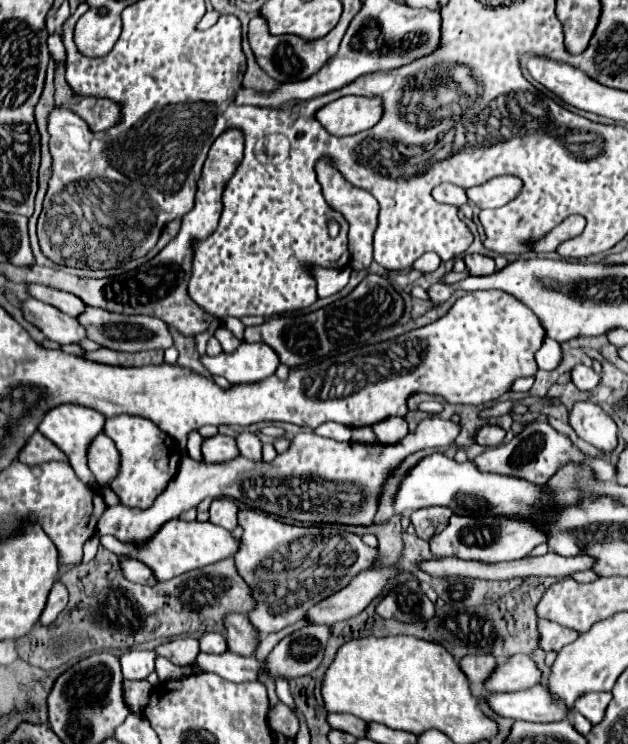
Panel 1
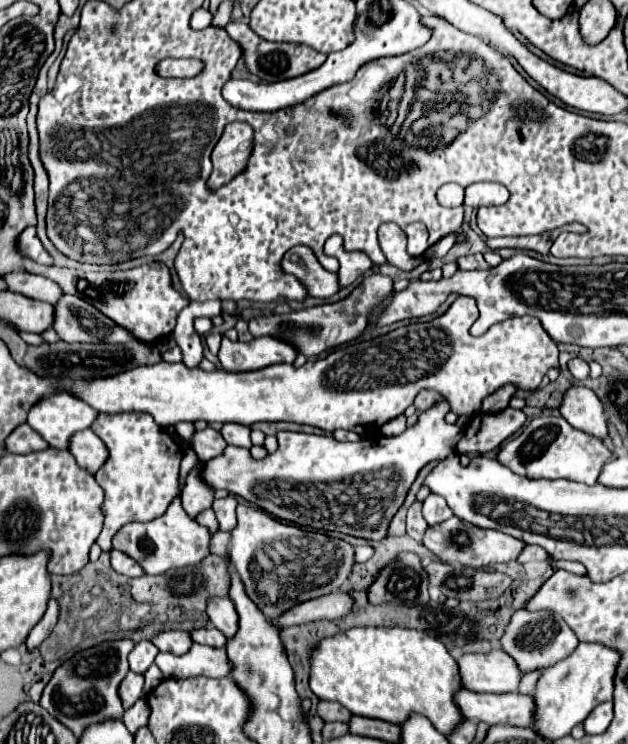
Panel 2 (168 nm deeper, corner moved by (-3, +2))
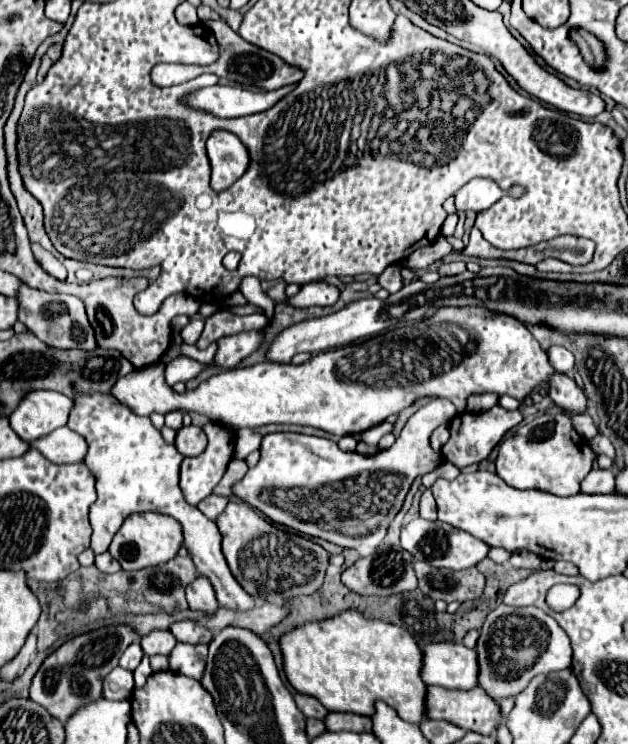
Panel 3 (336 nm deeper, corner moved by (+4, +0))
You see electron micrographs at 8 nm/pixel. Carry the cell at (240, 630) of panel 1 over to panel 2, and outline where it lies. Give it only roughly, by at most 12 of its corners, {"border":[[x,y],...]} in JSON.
{"border":[[209,598],[207,616],[227,638],[239,616],[229,598]]}

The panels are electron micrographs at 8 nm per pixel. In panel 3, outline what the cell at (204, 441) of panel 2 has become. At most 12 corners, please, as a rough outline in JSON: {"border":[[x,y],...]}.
{"border":[[184,426],[176,434],[182,456],[198,456],[206,448],[204,430]]}

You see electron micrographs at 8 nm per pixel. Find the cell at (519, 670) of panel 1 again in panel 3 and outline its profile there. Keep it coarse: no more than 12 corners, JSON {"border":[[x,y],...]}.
{"border":[[464,644],[424,646],[424,682],[478,686],[476,652]]}

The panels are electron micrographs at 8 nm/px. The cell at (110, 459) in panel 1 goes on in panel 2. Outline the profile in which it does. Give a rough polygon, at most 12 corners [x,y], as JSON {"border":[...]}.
{"border":[[89,428],[67,450],[91,474],[107,460],[107,446]]}

